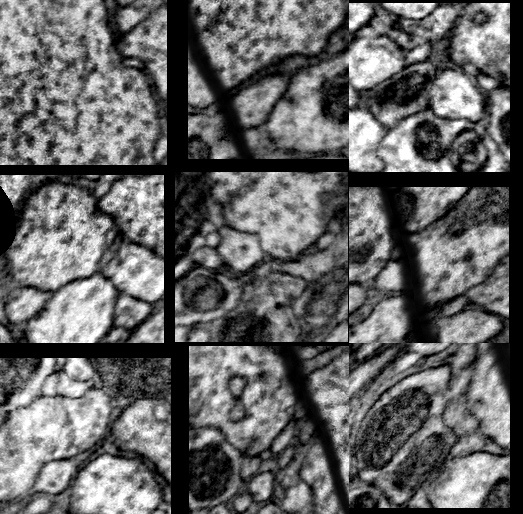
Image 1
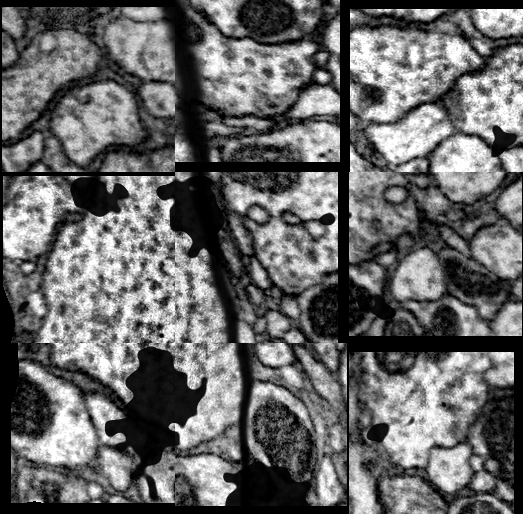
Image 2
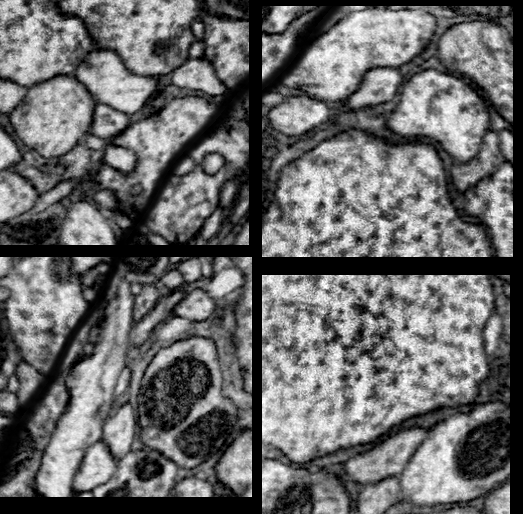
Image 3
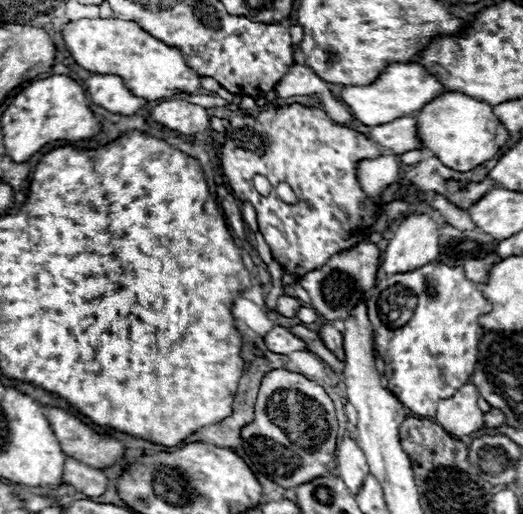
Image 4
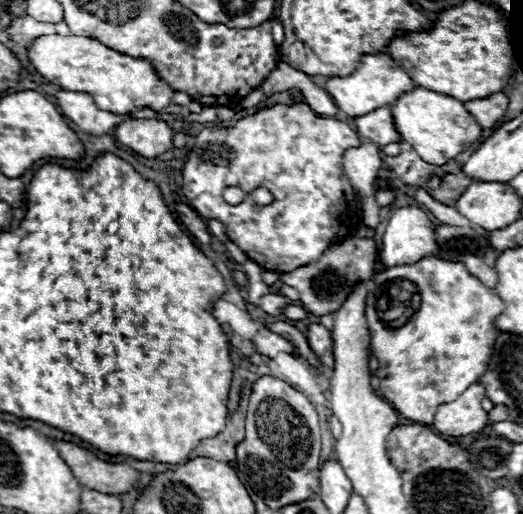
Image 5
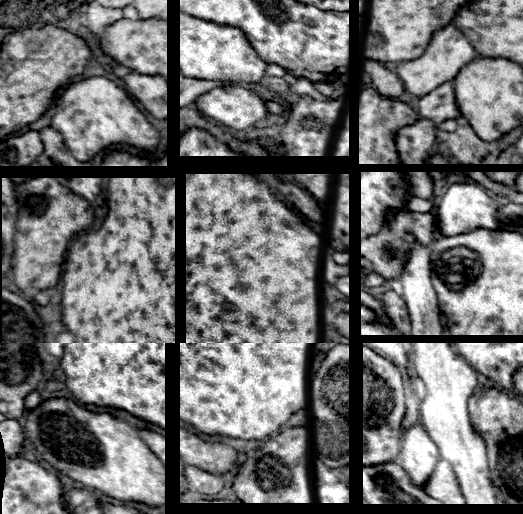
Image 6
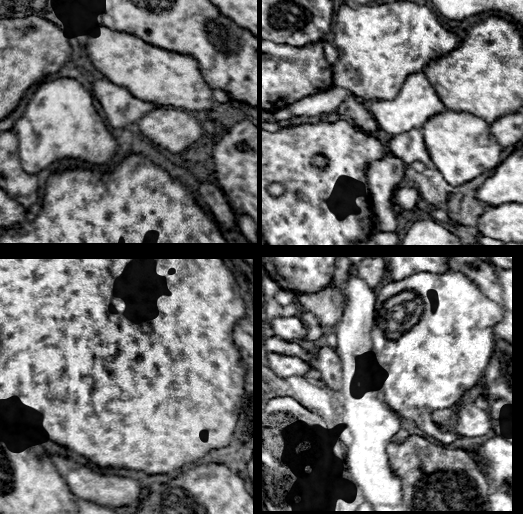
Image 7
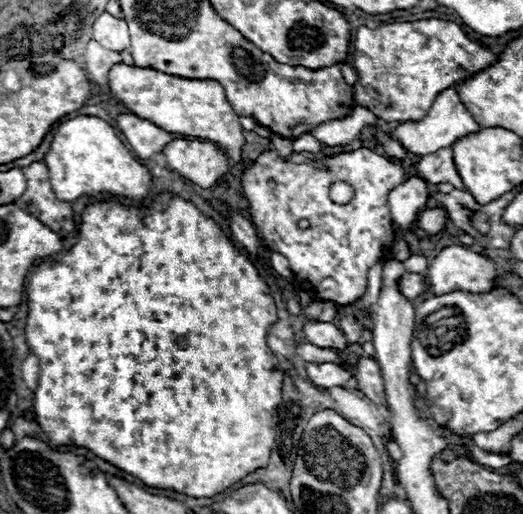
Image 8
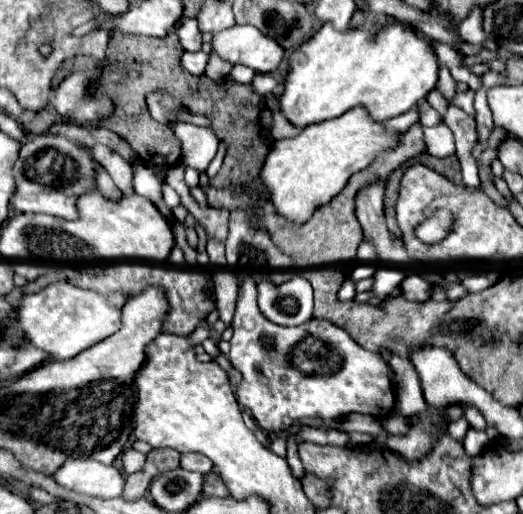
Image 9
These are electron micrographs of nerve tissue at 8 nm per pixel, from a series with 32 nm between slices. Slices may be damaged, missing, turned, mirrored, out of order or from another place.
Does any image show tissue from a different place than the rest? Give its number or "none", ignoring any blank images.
9

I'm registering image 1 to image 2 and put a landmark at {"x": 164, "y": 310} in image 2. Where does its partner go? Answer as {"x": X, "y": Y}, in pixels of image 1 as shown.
{"x": 29, "y": 149}

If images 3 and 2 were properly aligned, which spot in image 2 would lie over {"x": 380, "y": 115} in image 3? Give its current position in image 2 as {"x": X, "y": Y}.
{"x": 159, "y": 131}

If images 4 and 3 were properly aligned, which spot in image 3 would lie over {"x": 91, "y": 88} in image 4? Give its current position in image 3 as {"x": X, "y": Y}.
{"x": 394, "y": 84}

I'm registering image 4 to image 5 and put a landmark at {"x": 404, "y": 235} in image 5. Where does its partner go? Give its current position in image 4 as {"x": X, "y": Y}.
{"x": 410, "y": 242}

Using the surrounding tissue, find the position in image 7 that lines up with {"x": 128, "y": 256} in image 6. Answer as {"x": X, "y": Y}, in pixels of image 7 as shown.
{"x": 58, "y": 263}

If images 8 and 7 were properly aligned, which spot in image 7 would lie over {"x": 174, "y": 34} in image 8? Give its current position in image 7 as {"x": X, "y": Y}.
{"x": 154, "y": 4}

